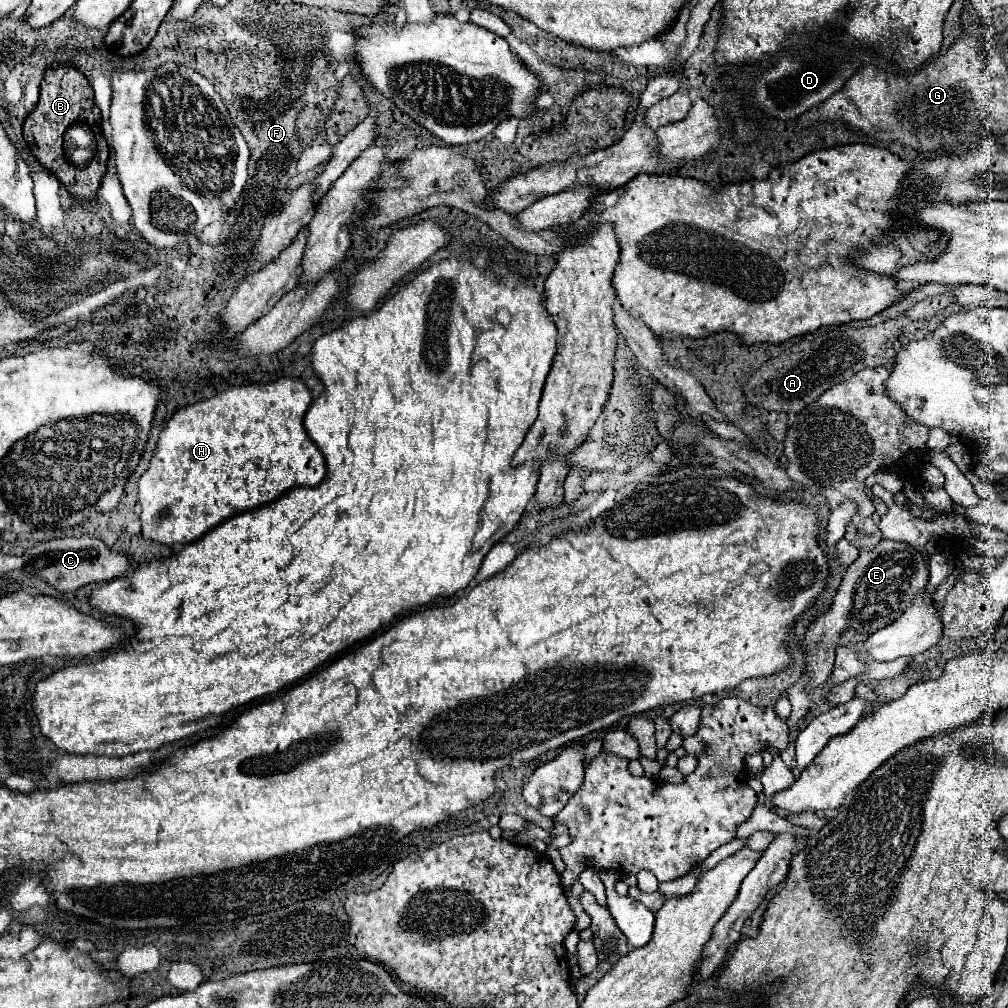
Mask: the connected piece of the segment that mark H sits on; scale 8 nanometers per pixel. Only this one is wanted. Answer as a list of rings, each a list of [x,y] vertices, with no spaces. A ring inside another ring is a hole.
[[[297,378],[229,388],[209,400],[185,406],[173,414],[157,440],[149,470],[139,480],[143,536],[165,546],[191,544],[223,520],[265,506],[297,486],[317,486],[325,478],[325,460],[303,428],[311,390]]]

